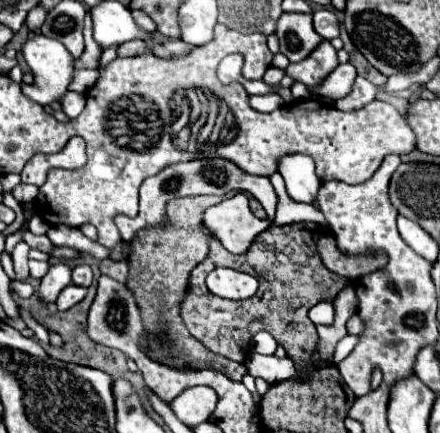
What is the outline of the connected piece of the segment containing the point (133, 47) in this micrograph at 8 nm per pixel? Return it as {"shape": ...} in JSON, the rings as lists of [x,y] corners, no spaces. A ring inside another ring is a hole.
{"shape":[[[128,41],[126,45],[118,47],[118,57],[136,57],[146,51],[148,51],[148,47],[144,41]]]}

